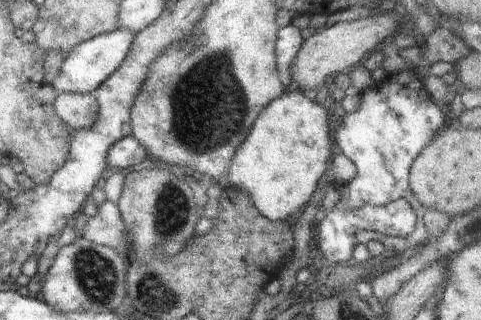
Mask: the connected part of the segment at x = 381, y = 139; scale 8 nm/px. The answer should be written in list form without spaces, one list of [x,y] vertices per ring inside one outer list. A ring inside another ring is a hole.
[[[400,70],[388,74],[385,81],[365,88],[359,94],[360,106],[354,112],[340,112],[340,125],[333,140],[341,151],[356,167],[356,176],[344,184],[339,199],[341,209],[361,209],[365,205],[384,206],[396,199],[407,199],[413,205],[416,215],[414,233],[407,237],[391,237],[365,229],[355,231],[357,244],[367,245],[369,241],[378,241],[385,246],[386,255],[397,257],[400,252],[413,251],[423,247],[430,238],[423,223],[421,203],[415,199],[409,189],[409,167],[417,153],[445,127],[443,109],[434,97],[425,89],[423,79],[413,70]]]

